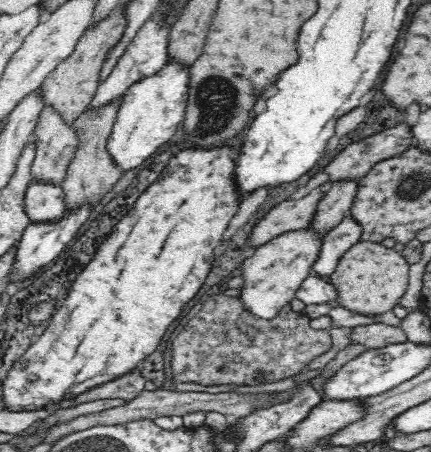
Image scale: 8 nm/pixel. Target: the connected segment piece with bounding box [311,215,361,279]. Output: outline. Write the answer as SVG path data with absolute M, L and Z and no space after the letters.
M347 215L336 228L323 236L318 256L311 266L316 276L328 279L334 274L338 260L346 250L359 242L361 228Z

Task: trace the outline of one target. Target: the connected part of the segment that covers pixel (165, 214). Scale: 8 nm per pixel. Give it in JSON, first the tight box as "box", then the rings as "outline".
{"box":[3,142,243,412],"outline":[[[238,142],[238,144],[222,143],[210,148],[193,146],[181,149],[168,160],[166,166],[162,168],[160,176],[138,196],[138,200],[134,202],[132,208],[125,215],[122,215],[118,224],[114,226],[114,230],[110,232],[110,236],[98,248],[94,260],[90,260],[90,264],[84,268],[84,272],[76,278],[76,282],[70,290],[70,298],[66,298],[56,310],[56,314],[51,316],[50,326],[46,326],[45,331],[36,338],[36,342],[28,346],[24,356],[20,356],[16,362],[13,362],[14,366],[10,368],[7,378],[3,381],[4,408],[9,408],[10,412],[36,412],[46,409],[46,406],[50,406],[58,400],[74,398],[82,392],[88,392],[90,388],[102,386],[104,382],[112,382],[114,378],[120,378],[122,374],[134,370],[160,344],[168,325],[178,316],[180,310],[184,308],[184,304],[192,300],[200,286],[204,284],[206,276],[212,268],[212,262],[214,262],[214,252],[224,242],[222,238],[226,234],[226,228],[230,226],[230,221],[238,214],[238,208],[243,200],[238,181],[235,180],[234,176],[236,176],[235,171],[238,169],[238,161],[236,160],[240,158],[240,152],[242,152],[242,142]]]}

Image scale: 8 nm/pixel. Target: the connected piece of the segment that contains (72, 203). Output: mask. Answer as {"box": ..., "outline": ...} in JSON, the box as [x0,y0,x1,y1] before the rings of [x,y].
{"box":[61,97,123,209],"outline":[[[116,97],[102,106],[88,107],[71,122],[70,125],[77,135],[78,142],[61,184],[64,189],[66,209],[77,207],[82,203],[95,206],[122,176],[123,169],[114,162],[114,158],[108,153],[108,147],[106,147],[122,99],[123,97]]]}

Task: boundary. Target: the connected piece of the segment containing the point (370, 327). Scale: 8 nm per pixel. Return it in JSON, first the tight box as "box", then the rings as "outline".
{"box":[347,322,406,349],"outline":[[[378,322],[352,327],[349,330],[349,343],[347,346],[361,344],[368,349],[375,349],[392,343],[403,343],[406,341],[406,335],[401,326]]]}

